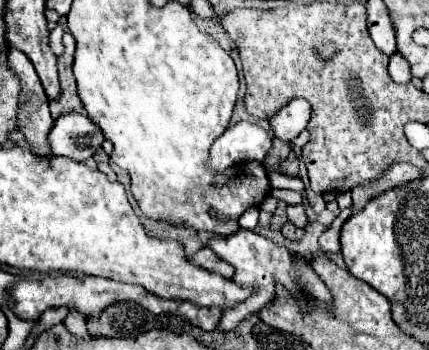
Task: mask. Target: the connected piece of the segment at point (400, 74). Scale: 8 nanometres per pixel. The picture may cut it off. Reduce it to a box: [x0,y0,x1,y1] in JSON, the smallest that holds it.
[388,52,412,84]

